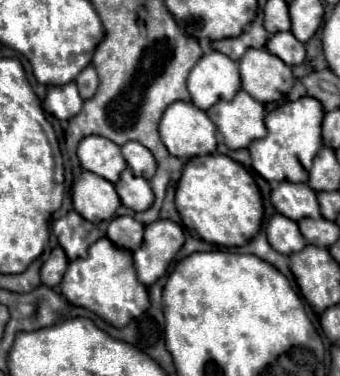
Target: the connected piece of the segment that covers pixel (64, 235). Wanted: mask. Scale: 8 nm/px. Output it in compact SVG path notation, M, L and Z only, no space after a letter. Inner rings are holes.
M69 211L65 217L53 221L51 229L69 259L87 257L89 245L99 239L99 229L91 221L79 217L75 211Z

